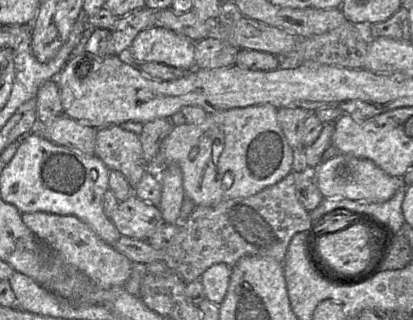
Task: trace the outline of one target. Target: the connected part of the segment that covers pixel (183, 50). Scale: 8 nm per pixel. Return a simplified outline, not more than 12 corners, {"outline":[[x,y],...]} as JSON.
{"outline":[[155,26],[135,37],[134,64],[196,68],[195,42]]}

